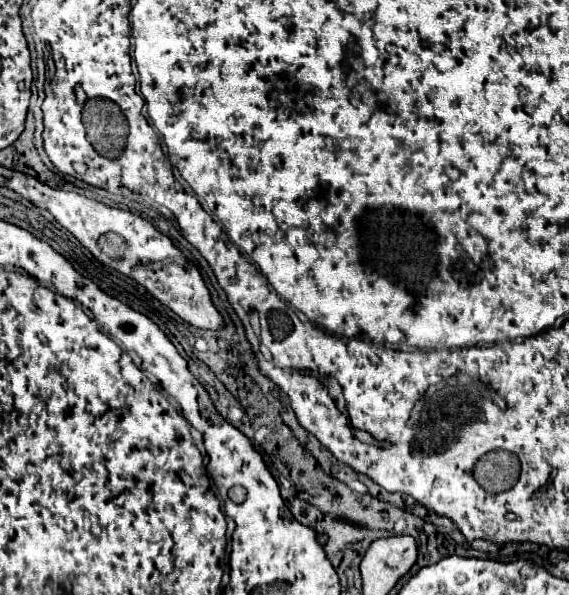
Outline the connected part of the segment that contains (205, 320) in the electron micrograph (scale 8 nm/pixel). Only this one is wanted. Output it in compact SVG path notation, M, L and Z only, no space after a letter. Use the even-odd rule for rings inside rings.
M44 189L46 195L46 209L56 217L56 221L66 227L98 261L104 265L132 277L140 285L144 285L158 301L168 305L178 317L188 321L194 327L200 329L212 329L220 331L224 329L224 317L218 313L210 299L210 291L194 263L190 263L176 247L174 243L154 229L152 223L146 219L122 211L106 207L104 203L86 199L76 193L64 193L60 189ZM108 233L118 235L114 245L110 249L98 247L100 237L106 237Z

